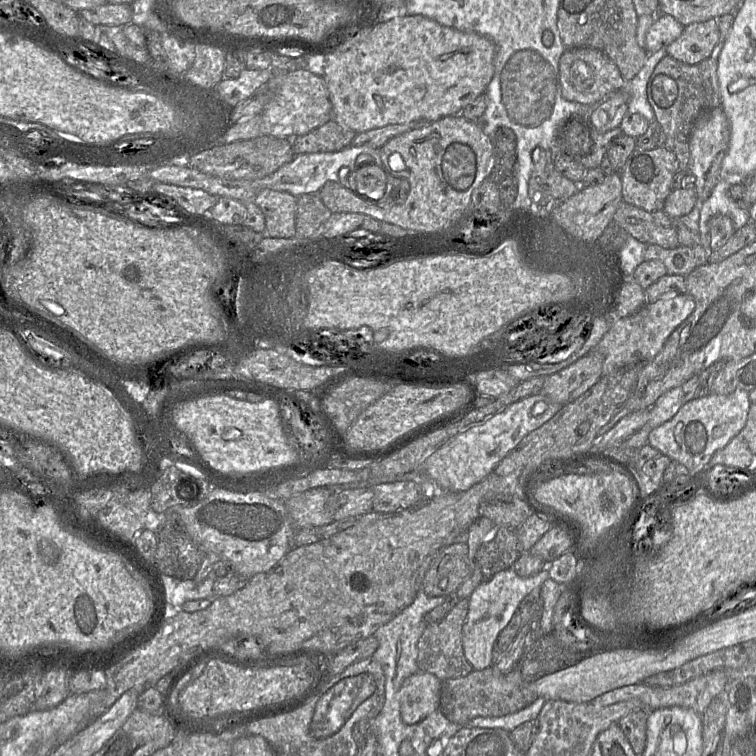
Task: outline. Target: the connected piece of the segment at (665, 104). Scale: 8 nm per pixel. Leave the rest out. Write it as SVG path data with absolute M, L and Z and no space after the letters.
M725 14L717 19L719 41L710 57L691 65L667 55L657 64L648 81L647 98L654 111L655 120L659 122L665 134L664 147L675 153L679 170L688 171L689 138L696 120L704 111L720 106L718 59L734 22L734 16L735 14Z

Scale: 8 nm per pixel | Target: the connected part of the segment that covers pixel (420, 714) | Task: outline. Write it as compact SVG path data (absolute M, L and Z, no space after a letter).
M419 671L406 678L399 690L400 713L407 725L419 723L440 709L442 681L435 675Z

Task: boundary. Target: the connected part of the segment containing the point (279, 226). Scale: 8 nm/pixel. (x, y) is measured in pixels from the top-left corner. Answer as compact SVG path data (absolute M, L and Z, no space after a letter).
M265 189L253 201L264 214L266 237L295 236L298 197L287 192Z

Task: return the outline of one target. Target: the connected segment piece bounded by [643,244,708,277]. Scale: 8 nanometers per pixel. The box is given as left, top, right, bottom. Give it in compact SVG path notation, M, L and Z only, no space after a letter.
M655 244L647 245L644 261L660 260L663 262L669 275L687 276L697 267L708 263L707 258L699 258L694 254L692 247L678 245L673 249L666 249Z

